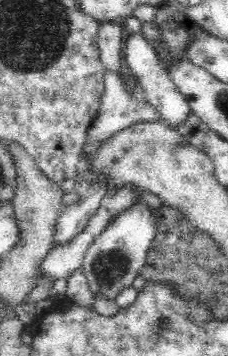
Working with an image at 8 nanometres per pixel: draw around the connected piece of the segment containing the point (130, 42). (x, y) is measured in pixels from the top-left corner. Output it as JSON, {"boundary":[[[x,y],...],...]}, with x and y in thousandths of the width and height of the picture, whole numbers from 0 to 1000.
{"boundary":[[[583,93],[548,115],[544,126],[553,138],[539,138],[539,152],[553,154],[570,202],[601,219],[601,230],[623,239],[649,292],[689,315],[711,343],[724,343],[754,362],[781,365],[789,354],[820,343],[842,315],[829,284],[785,258],[750,216],[732,213],[724,199],[697,194],[697,183],[680,171],[680,138],[662,132],[662,124],[640,115],[623,96]]]}

